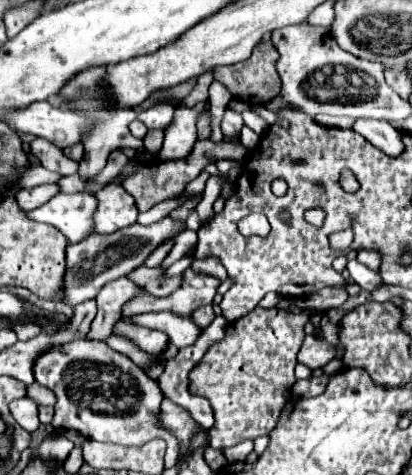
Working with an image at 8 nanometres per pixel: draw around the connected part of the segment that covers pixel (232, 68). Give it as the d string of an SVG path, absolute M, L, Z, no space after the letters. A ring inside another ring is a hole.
M266 39L262 43L258 43L252 51L252 55L246 61L234 63L234 65L224 65L224 67L214 67L214 79L220 81L232 95L234 99L240 99L248 105L252 103L268 103L270 99L274 99L274 95L278 95L282 81L280 75L276 71L276 61L278 61L278 51L276 47Z

